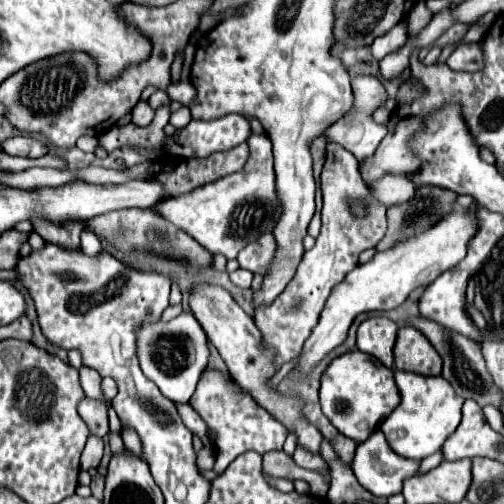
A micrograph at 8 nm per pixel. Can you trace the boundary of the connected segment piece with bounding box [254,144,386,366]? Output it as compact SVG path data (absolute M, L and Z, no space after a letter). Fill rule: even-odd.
M340 144L326 146L326 162L322 168L322 230L316 238L316 244L304 252L300 266L286 286L286 290L270 304L256 308L254 322L260 328L264 340L278 350L276 364L282 366L288 360L294 360L300 352L304 342L308 340L312 328L318 324L320 310L334 288L334 284L342 282L344 276L358 266L358 254L366 248L374 248L384 232L386 232L386 212L384 208L372 208L364 220L356 220L352 212L348 212L348 198L352 196L368 196L368 188L364 188L364 180L356 166L356 158L340 148Z

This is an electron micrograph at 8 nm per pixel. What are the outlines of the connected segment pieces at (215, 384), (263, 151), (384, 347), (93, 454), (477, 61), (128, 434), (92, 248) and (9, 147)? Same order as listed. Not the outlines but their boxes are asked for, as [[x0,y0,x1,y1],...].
[[190,368,288,474],[154,134,282,260],[358,316,398,368],[82,434,104,470],[446,44,482,72],[122,428,142,456],[82,232,102,258],[2,136,48,158]]

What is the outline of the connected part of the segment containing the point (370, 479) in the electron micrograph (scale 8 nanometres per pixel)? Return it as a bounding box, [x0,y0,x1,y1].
[350,430,420,498]

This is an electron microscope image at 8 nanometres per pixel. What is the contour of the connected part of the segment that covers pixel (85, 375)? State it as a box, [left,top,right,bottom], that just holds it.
[80,366,112,406]

